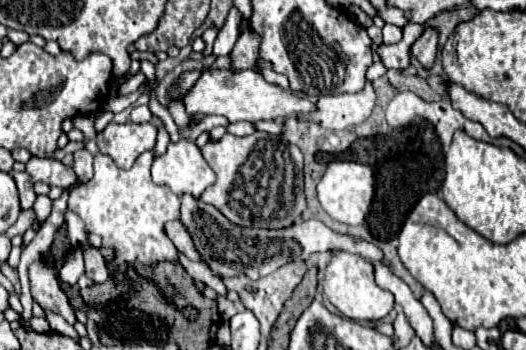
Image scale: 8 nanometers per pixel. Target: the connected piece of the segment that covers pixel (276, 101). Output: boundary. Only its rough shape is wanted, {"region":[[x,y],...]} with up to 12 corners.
{"region":[[203,70],[189,114],[229,122],[313,112],[313,102],[259,72]]}

